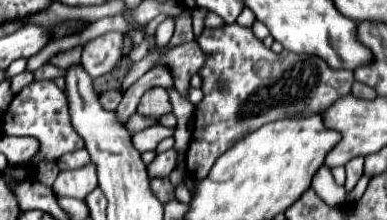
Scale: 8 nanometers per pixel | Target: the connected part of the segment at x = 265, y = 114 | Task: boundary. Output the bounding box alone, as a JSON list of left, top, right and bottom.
[186,24,354,180]

